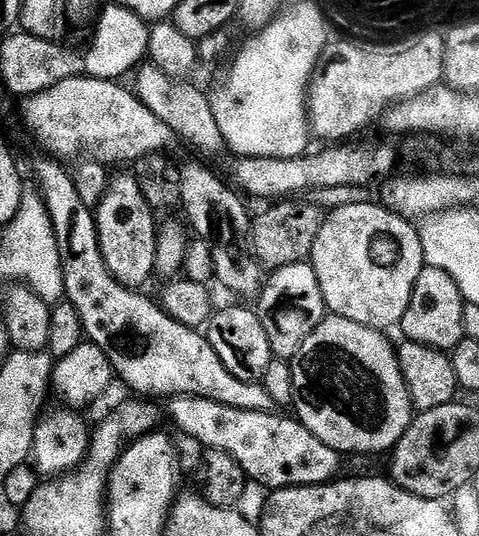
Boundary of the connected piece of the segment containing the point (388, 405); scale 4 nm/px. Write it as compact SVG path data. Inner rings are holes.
M329 315L317 326L312 335L304 341L302 351L299 353L298 359L291 365L292 372L292 391L294 393L294 409L296 408L295 415L298 417L306 430L311 435L316 436L328 447L332 447L334 451L339 454L346 454L346 452L384 452L395 448L397 442L406 434L406 430L412 424L414 419L414 405L412 398L408 394L408 387L404 385L404 375L400 369L400 358L397 349L392 348L392 344L387 340L383 331L375 328L367 328L365 324L352 322L350 318L342 318L341 316Z

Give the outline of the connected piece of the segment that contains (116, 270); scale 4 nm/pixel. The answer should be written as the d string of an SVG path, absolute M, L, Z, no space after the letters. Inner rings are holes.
M113 175L106 194L94 209L102 258L113 278L133 290L143 289L143 284L156 272L158 220L152 217L152 212L153 207L142 194L135 175Z

